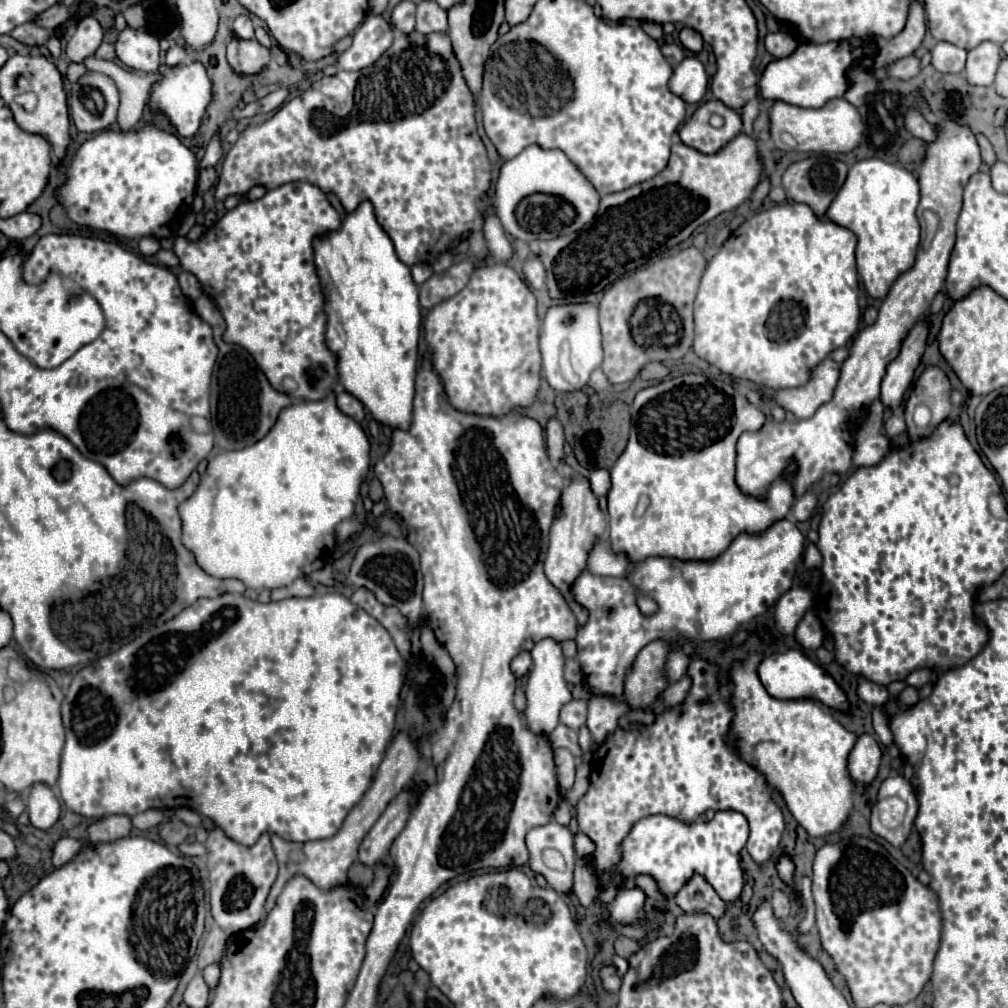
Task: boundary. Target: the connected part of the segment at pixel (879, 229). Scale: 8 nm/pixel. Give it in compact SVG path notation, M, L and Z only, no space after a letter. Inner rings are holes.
M862 159L852 165L846 183L826 211L832 223L850 229L858 237L858 276L867 294L874 299L884 299L892 283L914 265L920 241L920 223L916 219L918 201L920 187L910 171L882 159Z

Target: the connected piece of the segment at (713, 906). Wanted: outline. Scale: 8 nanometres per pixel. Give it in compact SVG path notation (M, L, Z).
M694 875L692 879L688 879L672 899L686 913L706 911L716 919L720 919L728 907L728 903L720 899L720 895L714 891L714 887L710 887L710 883L706 883L706 879L702 879L702 875Z

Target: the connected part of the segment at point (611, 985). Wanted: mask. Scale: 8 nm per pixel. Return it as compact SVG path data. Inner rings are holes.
M610 965L610 967L604 967L602 971L600 971L600 975L602 975L602 983L604 983L604 989L606 991L612 991L612 993L616 993L618 989L620 989L620 977L616 975L616 969Z

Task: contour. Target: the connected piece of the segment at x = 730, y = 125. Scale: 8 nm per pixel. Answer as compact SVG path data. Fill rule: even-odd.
M706 101L698 107L698 111L690 117L690 121L680 129L680 141L700 153L714 155L728 141L732 141L738 133L742 133L742 117L736 109L726 107L722 101ZM718 113L726 119L724 127L714 129L710 125L710 117Z

